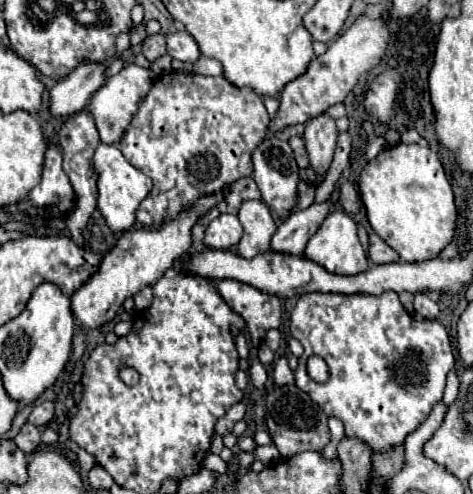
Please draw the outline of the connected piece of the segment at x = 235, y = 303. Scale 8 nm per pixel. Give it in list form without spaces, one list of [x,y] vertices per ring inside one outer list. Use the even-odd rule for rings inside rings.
[[[223,279],[217,283],[217,291],[225,303],[245,319],[247,333],[257,347],[267,329],[277,329],[281,323],[281,303],[277,295],[267,295],[241,281]]]

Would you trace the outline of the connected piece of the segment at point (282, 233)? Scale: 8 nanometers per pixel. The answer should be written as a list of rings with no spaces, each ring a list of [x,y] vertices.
[[[327,199],[323,203],[313,203],[303,211],[293,213],[285,223],[279,225],[277,233],[271,239],[271,251],[301,255],[307,247],[307,241],[319,229],[321,221],[329,215],[333,203]]]

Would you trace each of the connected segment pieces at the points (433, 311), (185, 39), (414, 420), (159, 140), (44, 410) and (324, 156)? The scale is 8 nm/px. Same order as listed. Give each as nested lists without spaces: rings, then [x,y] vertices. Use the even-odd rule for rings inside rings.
[[[417,293],[417,295],[415,295],[413,305],[415,305],[415,311],[417,311],[417,313],[421,313],[425,319],[433,319],[433,317],[439,313],[437,303],[435,303],[435,301],[431,301],[425,293]]]
[[[183,31],[183,33],[167,33],[165,41],[167,41],[167,53],[173,59],[189,61],[189,63],[197,61],[199,47],[197,47],[195,39],[187,31]]]
[[[387,291],[379,297],[373,295],[335,295],[335,293],[307,293],[301,295],[291,311],[291,335],[305,347],[295,369],[295,383],[301,391],[309,393],[313,401],[329,417],[339,417],[345,425],[345,435],[369,443],[373,451],[391,449],[403,443],[429,415],[433,403],[441,401],[445,377],[453,369],[455,357],[449,335],[439,321],[415,321],[401,305],[397,293]],[[319,355],[329,365],[329,381],[315,383],[307,375],[307,359]]]
[[[171,71],[161,75],[141,101],[139,111],[119,141],[119,149],[125,159],[153,179],[153,189],[139,205],[139,223],[145,227],[157,227],[161,221],[175,217],[199,197],[217,193],[237,179],[251,175],[251,153],[265,139],[267,125],[269,113],[261,97],[249,87],[235,87],[225,77],[207,77],[199,73],[187,75]]]
[[[43,401],[43,403],[35,405],[35,409],[31,411],[29,423],[37,425],[37,427],[45,427],[51,417],[53,417],[53,403],[51,401]]]
[[[325,113],[305,123],[305,147],[309,153],[309,167],[323,177],[333,161],[337,129],[335,121]]]

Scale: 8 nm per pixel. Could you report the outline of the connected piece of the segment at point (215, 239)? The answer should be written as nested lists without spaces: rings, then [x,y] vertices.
[[[219,215],[205,229],[203,243],[211,249],[231,249],[239,243],[243,235],[243,227],[237,215]]]

